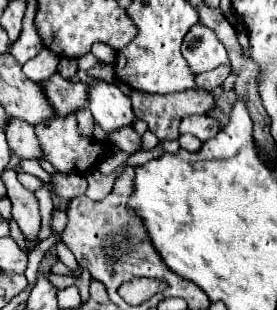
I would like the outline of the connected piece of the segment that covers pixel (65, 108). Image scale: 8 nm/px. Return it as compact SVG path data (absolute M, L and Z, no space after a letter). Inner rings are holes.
M54 73L48 81L40 83L44 97L52 105L56 115L68 115L80 107L84 107L88 99L86 83L72 83L58 73Z

